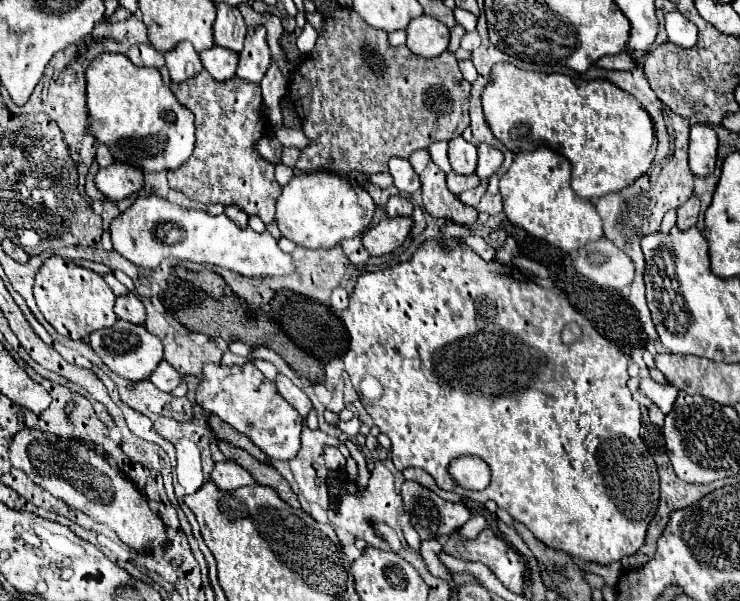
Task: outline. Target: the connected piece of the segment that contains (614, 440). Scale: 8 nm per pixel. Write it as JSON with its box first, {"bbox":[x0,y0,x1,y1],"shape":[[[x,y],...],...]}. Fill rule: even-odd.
{"bbox":[342,239,660,565],"shape":[[[436,239],[426,241],[416,249],[410,261],[382,271],[362,273],[350,295],[348,309],[342,311],[342,319],[350,333],[350,347],[344,355],[346,371],[368,415],[374,419],[374,425],[380,427],[380,433],[388,435],[392,441],[390,455],[394,467],[398,471],[402,471],[404,467],[422,467],[436,479],[436,485],[440,489],[456,491],[462,497],[478,503],[486,503],[486,499],[492,499],[516,521],[524,523],[530,529],[530,533],[546,547],[566,551],[582,561],[610,565],[614,561],[620,561],[622,557],[634,555],[644,545],[648,523],[654,519],[658,509],[660,491],[656,463],[640,437],[640,405],[632,399],[632,393],[626,387],[626,357],[618,351],[616,345],[598,335],[590,321],[576,313],[562,295],[556,295],[554,291],[528,281],[514,265],[482,261],[482,257],[468,249],[460,239],[448,239],[446,243],[450,245],[448,249],[444,249],[442,243]],[[570,321],[580,325],[582,337],[576,343],[564,345],[560,339],[560,331]],[[462,455],[474,455],[488,463],[492,471],[492,481],[484,491],[468,491],[460,487],[448,473],[448,465]]]}

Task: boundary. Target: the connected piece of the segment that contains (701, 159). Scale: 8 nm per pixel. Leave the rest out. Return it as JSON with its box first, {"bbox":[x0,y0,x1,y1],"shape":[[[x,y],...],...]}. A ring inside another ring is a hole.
{"bbox":[688,125,718,175],"shape":[[[690,125],[690,145],[688,145],[688,165],[694,175],[708,175],[714,169],[718,151],[716,131],[708,125]]]}

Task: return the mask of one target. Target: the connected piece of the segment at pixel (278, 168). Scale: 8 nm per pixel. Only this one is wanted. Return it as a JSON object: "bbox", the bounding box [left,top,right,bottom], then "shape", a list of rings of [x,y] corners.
{"bbox":[275,163,294,185],"shape":[[[278,163],[278,165],[275,166],[275,177],[278,179],[280,185],[286,185],[286,183],[294,177],[294,169],[292,169],[292,167],[286,167],[286,165],[282,163]]]}

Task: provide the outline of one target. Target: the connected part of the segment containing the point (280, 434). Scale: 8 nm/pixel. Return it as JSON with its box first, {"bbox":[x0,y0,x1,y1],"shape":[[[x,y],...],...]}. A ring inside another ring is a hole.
{"bbox":[196,361,304,459],"shape":[[[250,361],[232,367],[206,363],[196,389],[196,403],[206,413],[218,415],[238,433],[252,439],[252,443],[266,453],[268,459],[292,459],[300,449],[300,429],[304,419],[278,395],[276,385],[268,381]]]}

